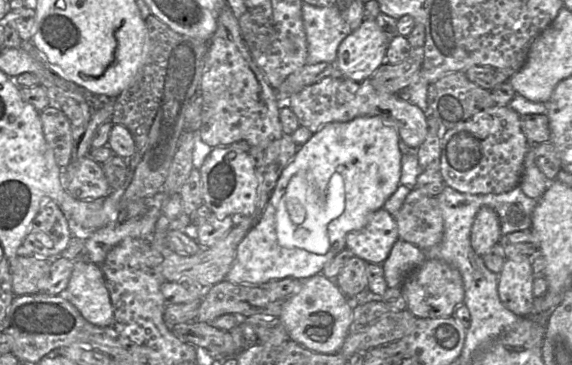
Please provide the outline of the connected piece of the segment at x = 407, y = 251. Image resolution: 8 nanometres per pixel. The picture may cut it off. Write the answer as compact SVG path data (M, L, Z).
M397 240L389 256L382 263L388 288L400 287L404 279L420 266L426 257L419 247L403 240Z

